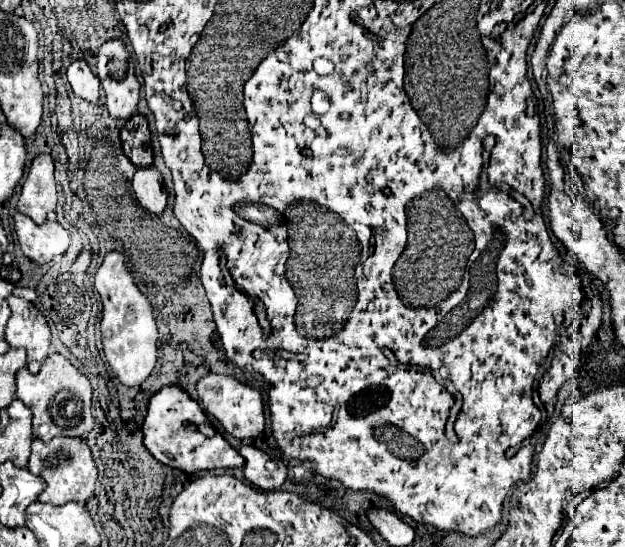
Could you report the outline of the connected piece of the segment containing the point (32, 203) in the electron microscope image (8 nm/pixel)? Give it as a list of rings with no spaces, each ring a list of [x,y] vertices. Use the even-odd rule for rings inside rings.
[[[38,154],[28,170],[28,178],[22,186],[18,210],[30,216],[36,224],[48,220],[56,208],[56,180],[54,160],[48,154]]]

